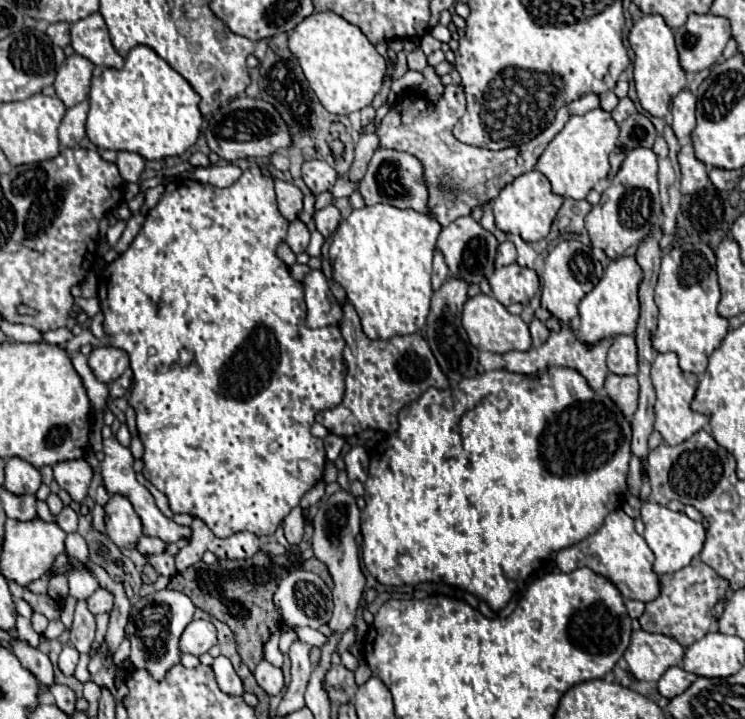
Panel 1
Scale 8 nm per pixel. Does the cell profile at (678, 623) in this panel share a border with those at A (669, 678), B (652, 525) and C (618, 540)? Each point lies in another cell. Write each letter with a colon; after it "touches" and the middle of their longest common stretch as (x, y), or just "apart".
A: apart
B: touches (680, 568)
C: touches (660, 591)

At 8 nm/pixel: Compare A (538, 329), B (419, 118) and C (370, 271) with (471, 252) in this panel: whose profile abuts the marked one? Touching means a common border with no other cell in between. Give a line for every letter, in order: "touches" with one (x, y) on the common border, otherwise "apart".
A: apart
B: touches (455, 218)
C: touches (437, 237)

